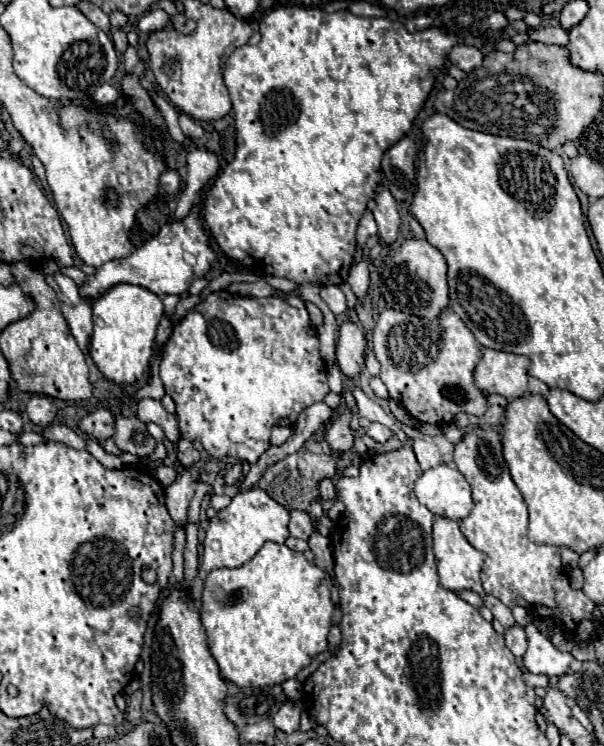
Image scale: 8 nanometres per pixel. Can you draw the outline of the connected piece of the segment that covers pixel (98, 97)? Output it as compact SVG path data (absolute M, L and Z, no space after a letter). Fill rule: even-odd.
M100 85L98 93L94 95L94 101L102 103L102 105L110 105L110 103L116 101L116 97L118 97L116 87L112 87L112 85Z

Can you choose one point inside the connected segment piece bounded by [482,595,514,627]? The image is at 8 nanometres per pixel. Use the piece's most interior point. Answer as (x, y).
(499, 610)

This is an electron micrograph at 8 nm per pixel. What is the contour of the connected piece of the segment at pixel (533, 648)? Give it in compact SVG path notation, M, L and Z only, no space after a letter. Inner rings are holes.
M529 623L524 629L528 637L528 649L522 657L522 663L530 673L542 673L548 677L568 673L574 657L570 653L558 651L552 641L546 639L533 623Z

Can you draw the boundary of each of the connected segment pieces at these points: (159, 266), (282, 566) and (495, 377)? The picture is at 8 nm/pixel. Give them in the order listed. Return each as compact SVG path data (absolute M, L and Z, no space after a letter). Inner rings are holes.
M194 205L190 215L182 223L172 221L172 223L164 225L156 237L152 237L150 241L140 245L132 255L100 265L94 275L88 275L82 281L82 285L78 285L80 297L84 301L98 299L108 289L112 289L112 285L120 285L120 283L140 285L140 287L156 293L158 297L168 295L168 293L182 295L188 291L190 283L198 275L204 275L210 269L210 257L214 257L214 251L208 245L208 237L204 233L198 207Z
M266 541L262 549L238 569L214 569L202 591L202 625L208 635L208 647L226 681L238 687L270 687L298 675L314 657L328 649L334 603L324 585L324 571L302 553Z
M482 347L480 363L474 369L474 385L482 393L498 393L512 401L526 395L530 359L524 355L504 353Z

